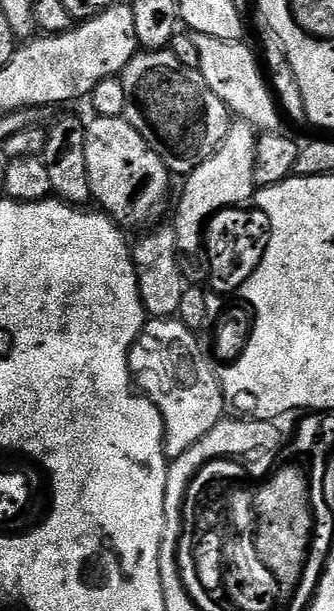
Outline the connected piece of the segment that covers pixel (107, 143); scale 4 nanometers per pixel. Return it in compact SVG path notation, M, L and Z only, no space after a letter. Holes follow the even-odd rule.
M97 116L88 121L87 174L93 191L92 199L98 200L100 211L110 216L122 229L141 228L152 225L157 211L169 196L171 173L164 162L143 142L143 134L135 130L124 118ZM150 223L150 224L149 224ZM144 224L149 224L145 225Z

